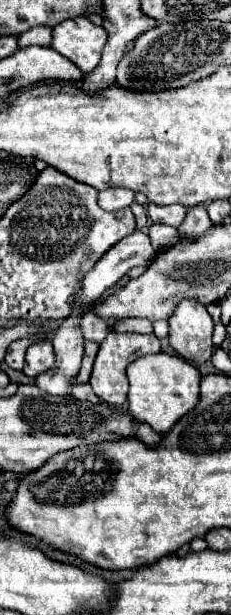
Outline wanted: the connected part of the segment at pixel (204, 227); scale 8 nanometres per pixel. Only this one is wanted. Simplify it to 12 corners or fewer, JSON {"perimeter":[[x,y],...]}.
{"perimeter":[[206,206],[188,210],[178,228],[182,238],[200,238],[210,230]]}

